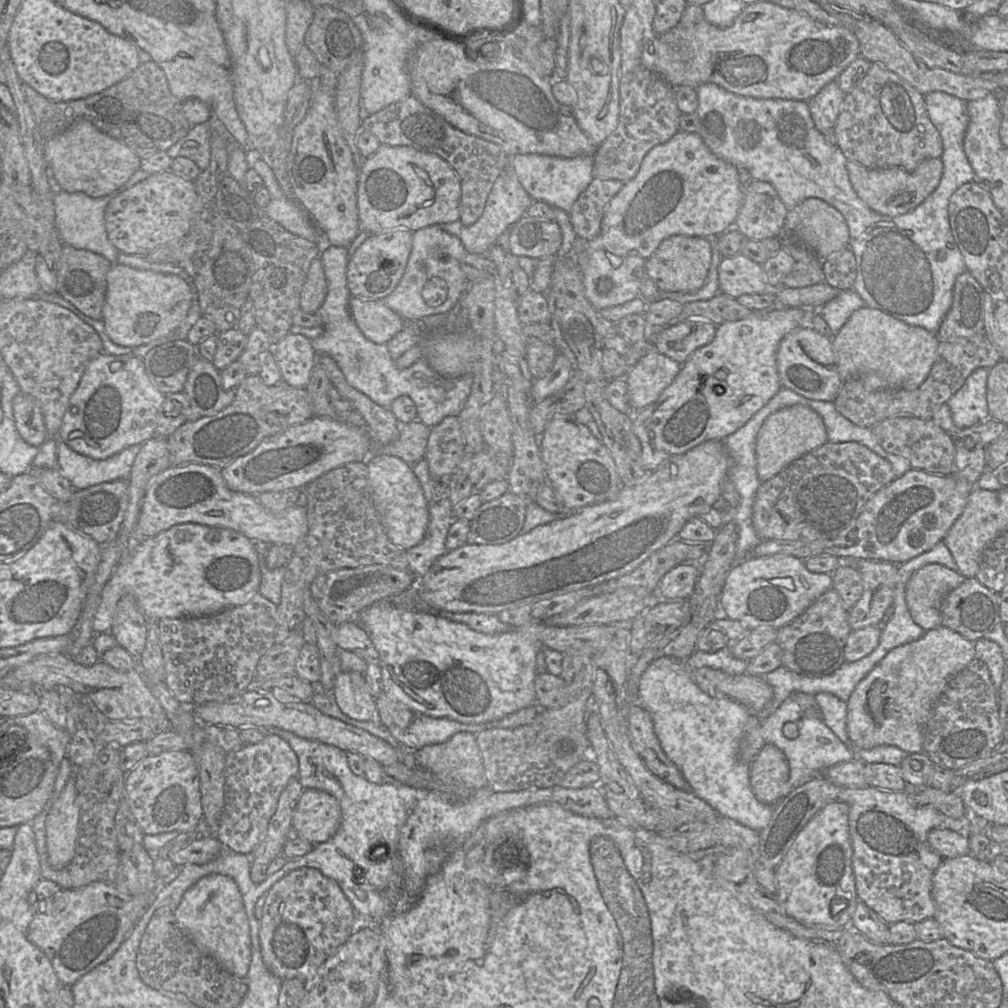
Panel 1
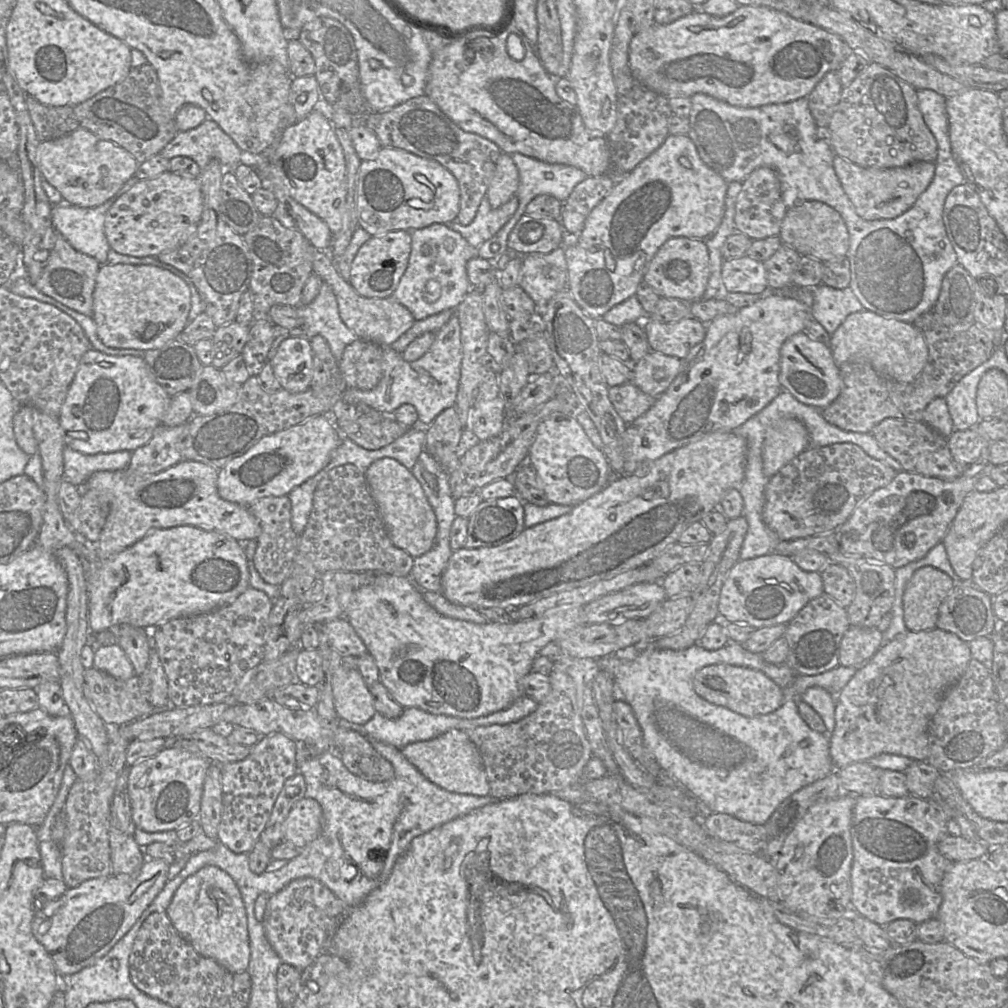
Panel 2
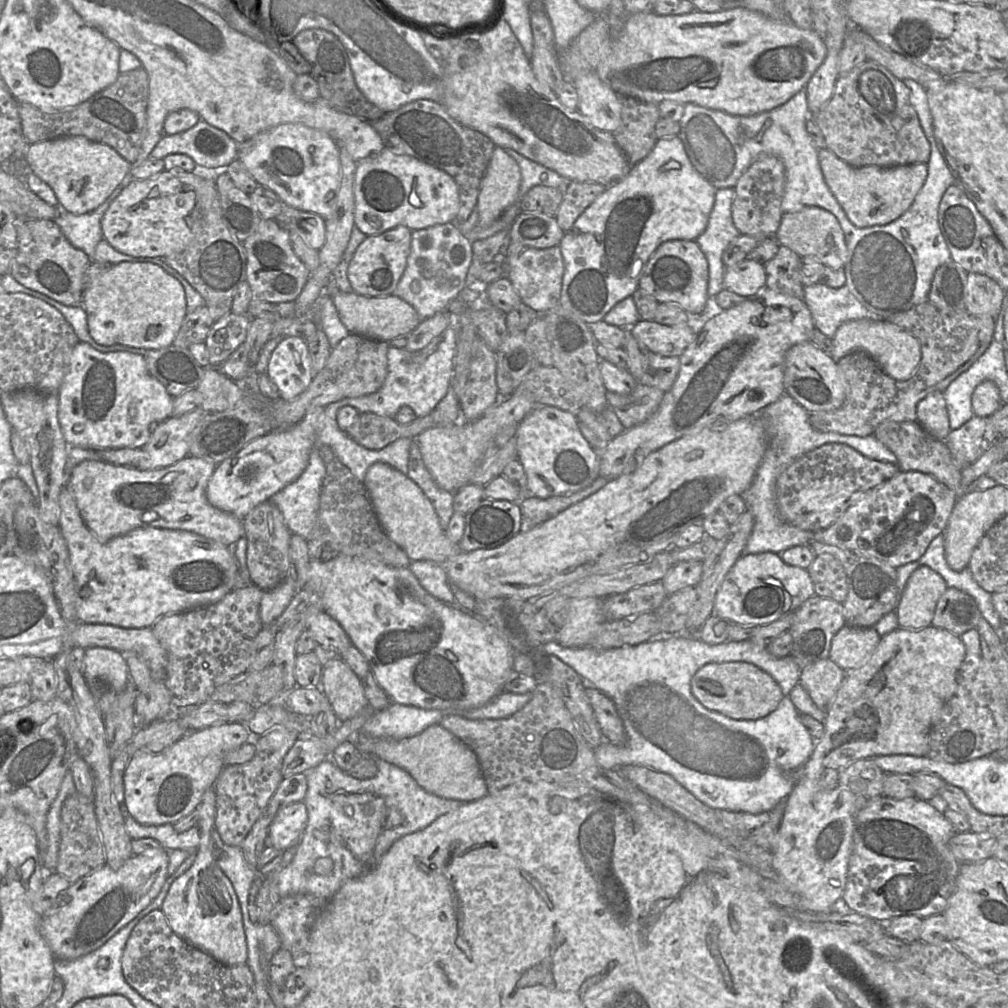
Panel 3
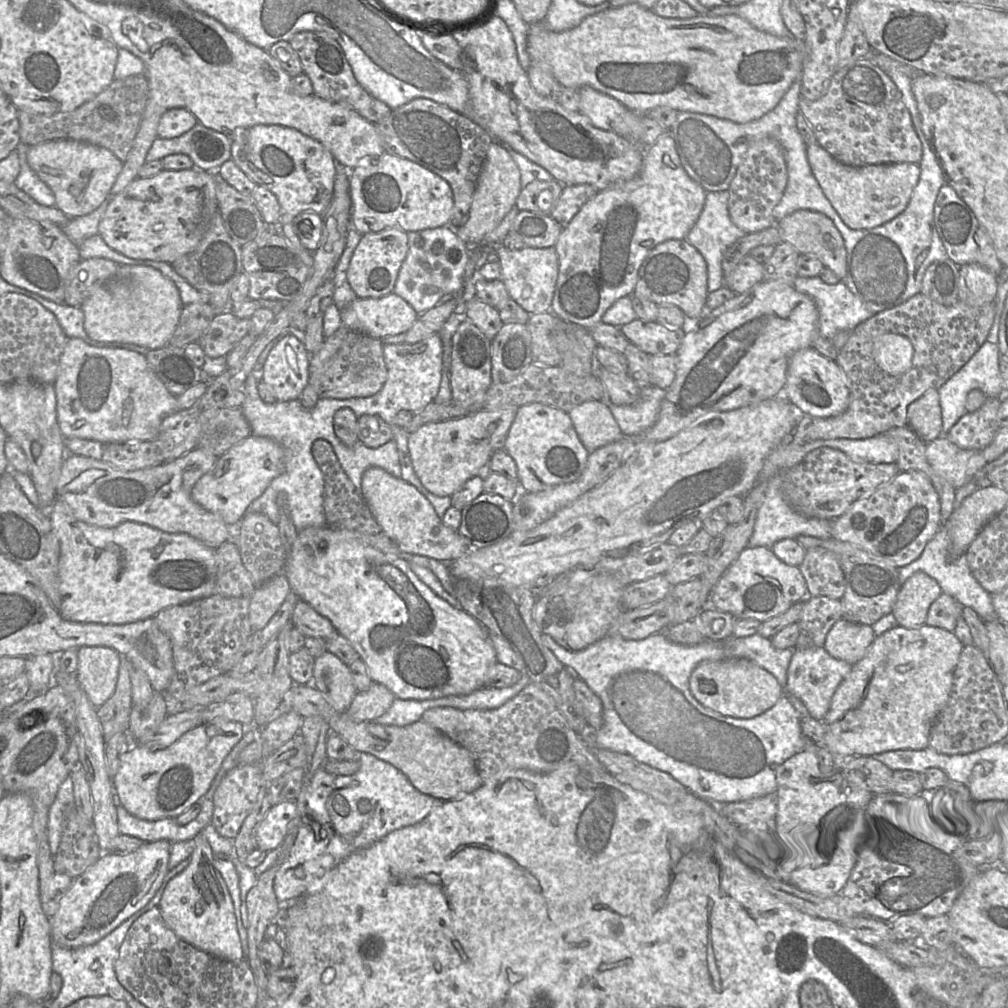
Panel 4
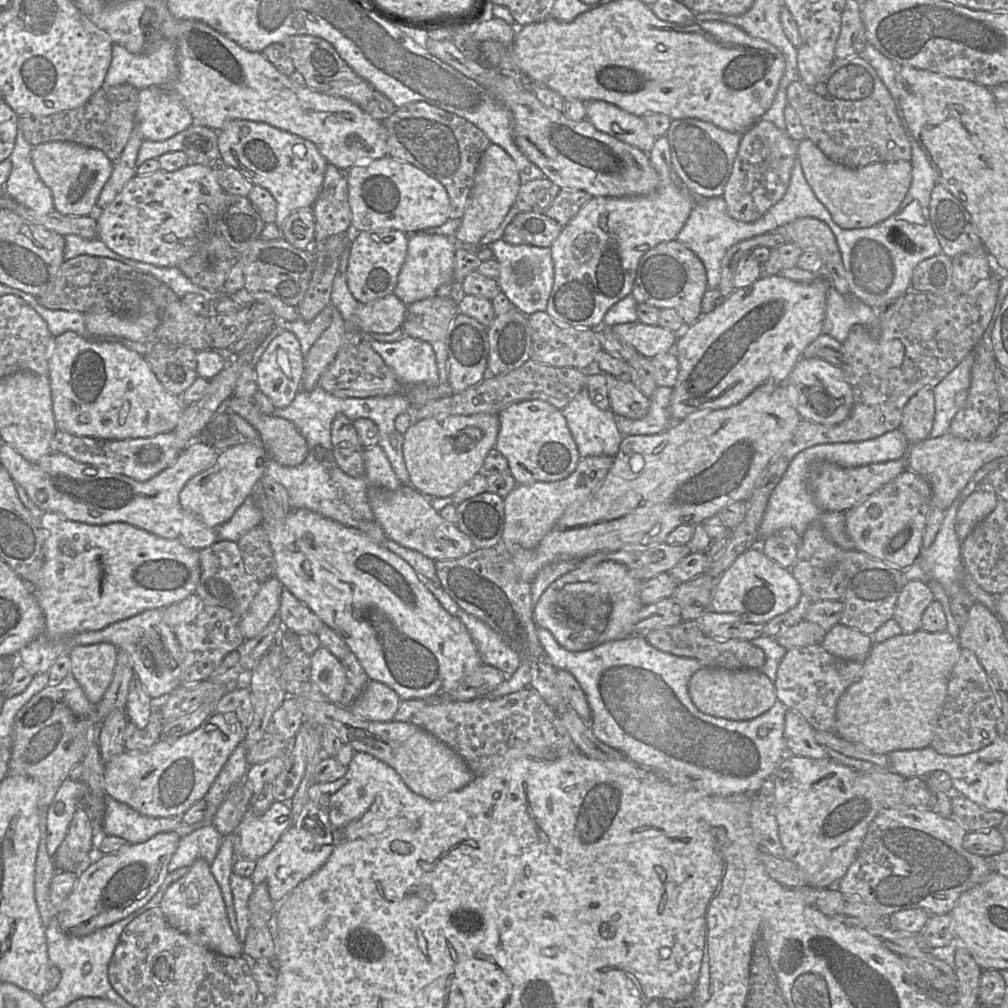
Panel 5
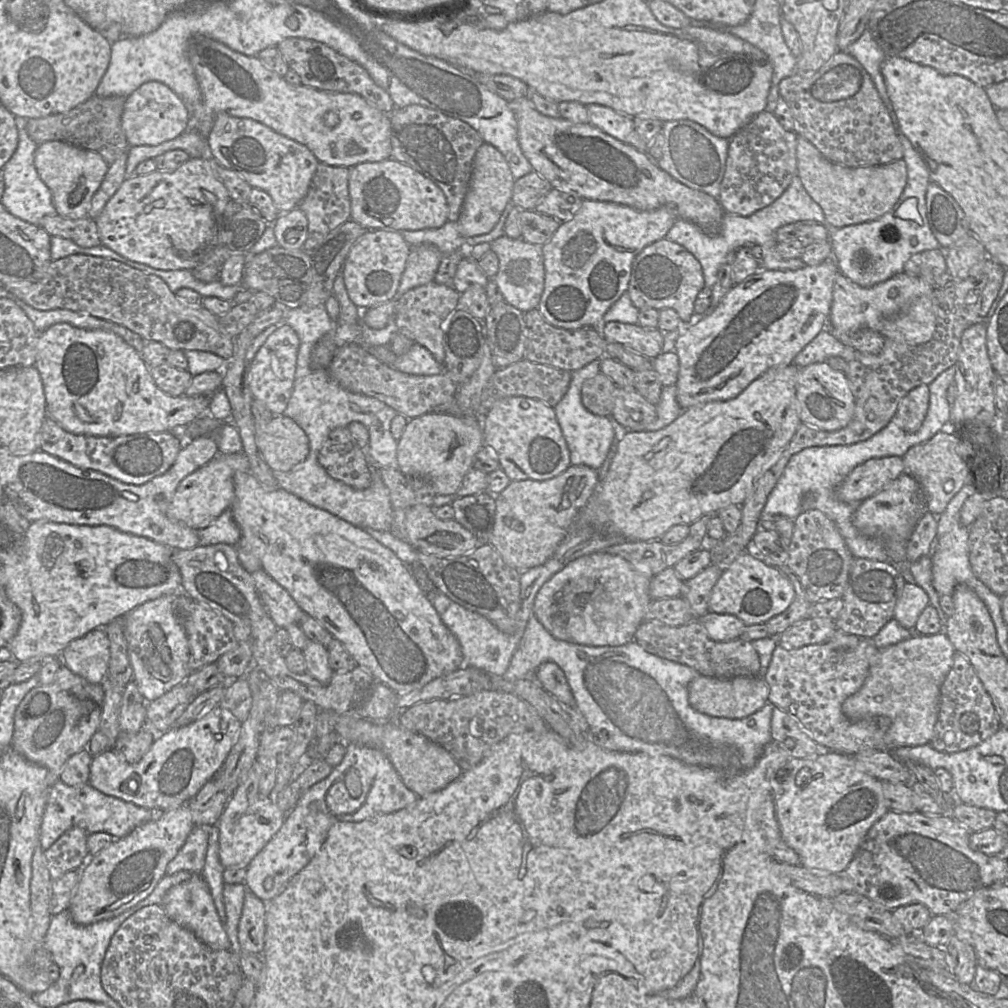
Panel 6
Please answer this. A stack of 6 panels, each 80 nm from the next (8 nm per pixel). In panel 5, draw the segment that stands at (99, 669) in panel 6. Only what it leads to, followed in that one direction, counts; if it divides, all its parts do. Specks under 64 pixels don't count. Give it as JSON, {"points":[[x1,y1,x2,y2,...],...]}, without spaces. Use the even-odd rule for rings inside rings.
{"points":[[107,642,76,645,68,651,70,673,93,704,101,701,111,683,116,651,117,647]]}

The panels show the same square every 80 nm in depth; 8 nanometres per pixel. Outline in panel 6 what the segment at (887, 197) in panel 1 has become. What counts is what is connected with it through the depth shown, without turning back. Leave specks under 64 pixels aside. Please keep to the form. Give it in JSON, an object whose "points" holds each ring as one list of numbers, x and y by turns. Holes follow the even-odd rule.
{"points":[[797,138,797,175,811,196,822,208,826,221,844,227,876,220,890,211,899,200,907,183,907,166,903,159,886,165,846,167,833,163,808,140]]}

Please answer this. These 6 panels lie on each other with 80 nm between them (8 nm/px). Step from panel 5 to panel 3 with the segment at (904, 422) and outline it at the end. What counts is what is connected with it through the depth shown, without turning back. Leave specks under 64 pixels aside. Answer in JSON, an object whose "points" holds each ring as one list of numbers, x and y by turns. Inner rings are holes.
{"points":[[934,391,926,395,917,404,916,413,916,421,926,432,938,440,945,440,951,429,942,392]]}

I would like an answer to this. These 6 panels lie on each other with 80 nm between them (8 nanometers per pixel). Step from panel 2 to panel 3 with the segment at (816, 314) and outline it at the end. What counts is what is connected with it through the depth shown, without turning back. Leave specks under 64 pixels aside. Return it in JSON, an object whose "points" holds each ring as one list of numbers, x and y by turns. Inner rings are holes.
{"points":[[818,282,804,286,804,301,815,328,831,339,844,322,873,317,846,285,832,288]]}

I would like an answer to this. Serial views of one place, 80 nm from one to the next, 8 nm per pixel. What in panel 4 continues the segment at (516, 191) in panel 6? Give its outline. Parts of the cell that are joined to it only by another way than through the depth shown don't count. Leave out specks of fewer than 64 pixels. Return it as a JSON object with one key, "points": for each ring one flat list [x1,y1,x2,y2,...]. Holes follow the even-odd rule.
{"points":[[555,179,535,180,521,188,515,206,519,211,530,211,550,215,555,207,564,185]]}

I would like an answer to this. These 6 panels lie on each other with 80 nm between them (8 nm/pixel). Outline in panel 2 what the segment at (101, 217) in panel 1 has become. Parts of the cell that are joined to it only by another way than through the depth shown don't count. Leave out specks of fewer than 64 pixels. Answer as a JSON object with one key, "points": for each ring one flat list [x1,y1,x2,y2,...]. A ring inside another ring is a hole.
{"points":[[134,175,106,202,96,207,86,208,67,204,63,200,61,193,42,177,42,187,53,205,52,222,54,228,71,244,73,248,92,256,101,265,105,264,108,251,111,248,104,231,106,213,116,199,128,191,137,181,139,181,139,179]]}

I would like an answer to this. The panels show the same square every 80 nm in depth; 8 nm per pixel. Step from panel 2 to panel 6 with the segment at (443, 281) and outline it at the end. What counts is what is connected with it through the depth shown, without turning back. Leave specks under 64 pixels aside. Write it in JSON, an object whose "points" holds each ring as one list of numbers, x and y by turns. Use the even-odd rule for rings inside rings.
{"points":[[434,245,411,246,395,298,412,288,433,281,442,257,443,254]]}

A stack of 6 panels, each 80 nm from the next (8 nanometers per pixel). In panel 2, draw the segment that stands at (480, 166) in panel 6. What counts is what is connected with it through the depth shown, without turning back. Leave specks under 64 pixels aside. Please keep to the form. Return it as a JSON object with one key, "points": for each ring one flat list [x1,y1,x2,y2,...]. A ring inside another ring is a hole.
{"points":[[502,152,499,156,494,175,489,183,486,197,492,208,498,208,516,195,519,172,511,156]]}

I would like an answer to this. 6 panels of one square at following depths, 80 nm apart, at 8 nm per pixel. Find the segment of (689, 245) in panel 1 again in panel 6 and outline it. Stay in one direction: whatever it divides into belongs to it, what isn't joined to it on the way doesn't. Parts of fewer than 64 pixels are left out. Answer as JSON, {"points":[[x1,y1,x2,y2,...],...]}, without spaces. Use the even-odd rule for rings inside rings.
{"points":[[666,238,646,246,633,260,631,276,627,289,631,301,638,309,653,308,658,311,666,308,673,309,679,315,684,325,690,324,694,314,694,302,699,292,705,287,703,270,700,262,680,244]]}

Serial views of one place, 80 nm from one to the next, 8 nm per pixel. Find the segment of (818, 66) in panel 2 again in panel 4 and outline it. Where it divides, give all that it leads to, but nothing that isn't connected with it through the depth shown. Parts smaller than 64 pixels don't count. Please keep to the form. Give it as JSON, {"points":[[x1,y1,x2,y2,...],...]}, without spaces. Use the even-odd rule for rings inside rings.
{"points":[[635,3,618,8,607,8,586,17,577,27,563,32,550,31,547,29,544,22,529,24,527,52,530,56,531,64,546,63,550,67,554,78,564,88,578,90,583,86,590,86,593,89,616,99,623,106,636,114,645,114,657,107,669,107,678,112,693,112,714,116,737,124,744,124,757,120,774,109,791,85,796,80,800,81,802,64,805,58,803,41,797,40,792,36,781,38,760,31,753,27,749,22,736,15,717,17,696,15,689,19,663,18,658,16,653,10,643,8]]}

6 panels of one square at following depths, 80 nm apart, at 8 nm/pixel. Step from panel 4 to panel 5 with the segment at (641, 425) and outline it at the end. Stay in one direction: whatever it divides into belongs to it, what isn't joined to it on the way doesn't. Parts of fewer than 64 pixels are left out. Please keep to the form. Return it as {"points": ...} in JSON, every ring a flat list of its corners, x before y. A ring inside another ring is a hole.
{"points":[[657,386,649,398,648,413,641,419,630,419,614,414,614,422,623,435,652,435,665,431,674,421,669,414,672,388]]}

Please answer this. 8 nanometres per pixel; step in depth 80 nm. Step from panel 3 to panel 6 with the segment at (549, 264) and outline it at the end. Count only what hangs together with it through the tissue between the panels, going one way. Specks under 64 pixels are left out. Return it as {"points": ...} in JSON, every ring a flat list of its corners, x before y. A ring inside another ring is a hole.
{"points":[[505,234,490,243,490,249,497,255,499,269,493,278,503,299,522,312,537,309,545,284,545,267,542,245,512,239]]}

